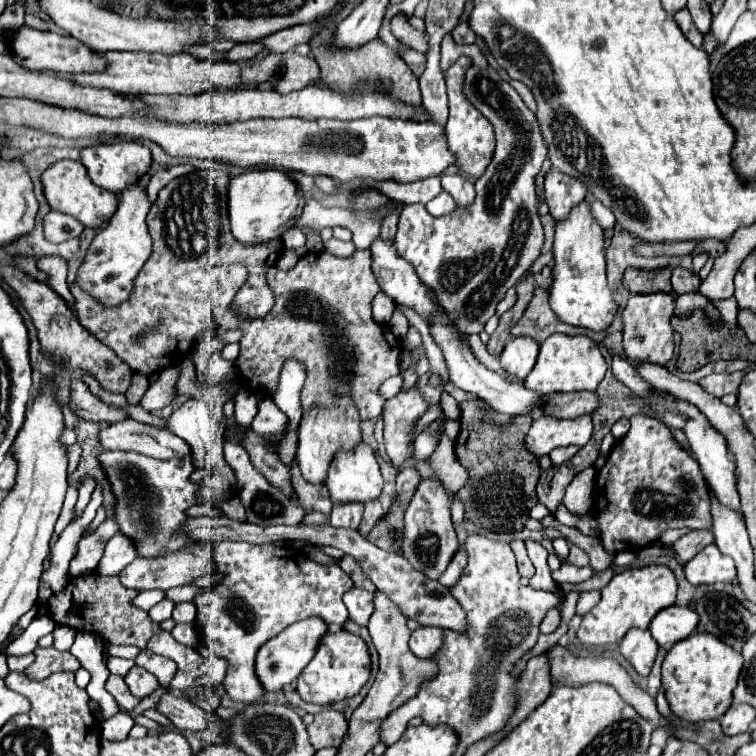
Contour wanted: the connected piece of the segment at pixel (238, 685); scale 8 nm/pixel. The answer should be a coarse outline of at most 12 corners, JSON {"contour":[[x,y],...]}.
{"contour":[[214,543],[226,577],[194,599],[198,651],[260,703],[258,649],[310,615],[348,619],[338,565],[272,543]]}

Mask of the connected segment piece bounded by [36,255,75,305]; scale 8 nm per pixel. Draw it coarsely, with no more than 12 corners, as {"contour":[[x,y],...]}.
{"contour":[[57,255],[39,259],[48,286],[69,305],[75,299],[66,282],[67,262]]}

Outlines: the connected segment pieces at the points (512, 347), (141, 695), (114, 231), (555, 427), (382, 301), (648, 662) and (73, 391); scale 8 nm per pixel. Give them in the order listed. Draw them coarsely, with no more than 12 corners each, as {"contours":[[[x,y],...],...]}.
{"contours":[[[514,337],[500,355],[510,375],[526,377],[540,345],[532,337]],[[138,665],[124,677],[140,701],[160,687],[154,675]],[[142,187],[120,193],[74,283],[116,307],[152,253]],[[590,415],[534,419],[526,447],[548,455],[582,447],[592,437]],[[380,291],[372,302],[372,315],[386,325],[395,303]],[[632,629],[620,653],[648,677],[658,653],[650,631]],[[82,379],[70,383],[70,411],[84,421],[126,419],[92,395]]]}

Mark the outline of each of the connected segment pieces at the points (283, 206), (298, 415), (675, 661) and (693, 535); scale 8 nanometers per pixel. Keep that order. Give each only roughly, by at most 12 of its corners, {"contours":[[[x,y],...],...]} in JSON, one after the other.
{"contours":[[[278,169],[230,179],[228,215],[240,243],[280,239],[304,207]],[[286,361],[274,403],[288,415],[288,432],[280,441],[282,462],[291,462],[302,421],[300,389],[304,365]],[[692,633],[664,657],[676,717],[720,719],[742,655]],[[690,531],[672,547],[682,563],[714,543],[712,531]]]}

